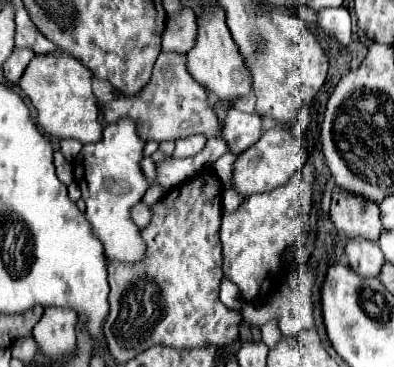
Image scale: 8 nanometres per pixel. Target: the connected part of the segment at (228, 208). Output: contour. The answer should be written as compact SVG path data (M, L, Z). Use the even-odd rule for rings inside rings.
M225 189L222 192L222 209L224 213L232 213L232 209L238 209L242 203L242 197L238 197L238 192L233 189Z

